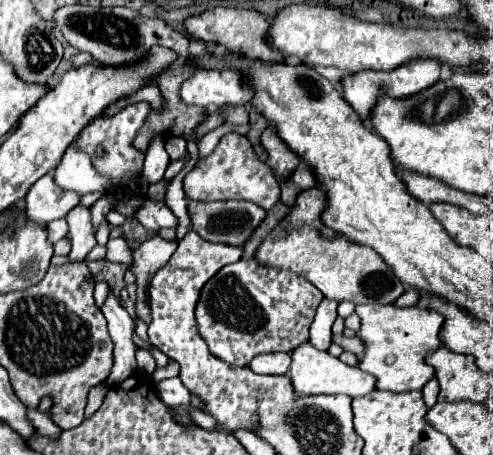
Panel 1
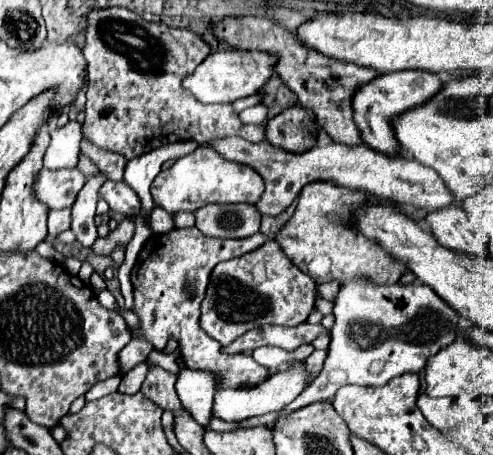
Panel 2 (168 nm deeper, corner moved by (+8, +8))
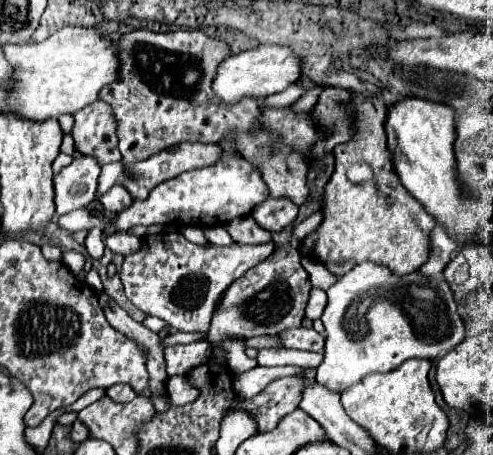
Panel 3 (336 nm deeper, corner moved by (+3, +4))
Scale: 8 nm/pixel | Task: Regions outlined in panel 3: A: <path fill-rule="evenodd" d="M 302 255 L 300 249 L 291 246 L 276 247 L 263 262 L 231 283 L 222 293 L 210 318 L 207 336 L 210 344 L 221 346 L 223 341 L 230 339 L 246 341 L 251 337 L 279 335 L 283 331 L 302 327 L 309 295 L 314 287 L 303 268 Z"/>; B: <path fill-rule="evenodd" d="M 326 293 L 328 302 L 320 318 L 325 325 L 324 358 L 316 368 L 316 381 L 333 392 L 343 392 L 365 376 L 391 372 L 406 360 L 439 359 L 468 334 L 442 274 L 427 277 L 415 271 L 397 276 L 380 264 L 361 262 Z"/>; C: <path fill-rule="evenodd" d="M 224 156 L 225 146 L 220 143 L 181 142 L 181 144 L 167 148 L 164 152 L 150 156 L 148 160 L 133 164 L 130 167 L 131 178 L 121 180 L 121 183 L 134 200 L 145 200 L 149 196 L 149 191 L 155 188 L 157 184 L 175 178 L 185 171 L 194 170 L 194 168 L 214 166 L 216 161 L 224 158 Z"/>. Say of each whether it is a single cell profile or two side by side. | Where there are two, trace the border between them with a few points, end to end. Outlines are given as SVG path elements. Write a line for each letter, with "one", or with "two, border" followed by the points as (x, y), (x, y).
A: one
B: one
C: one

